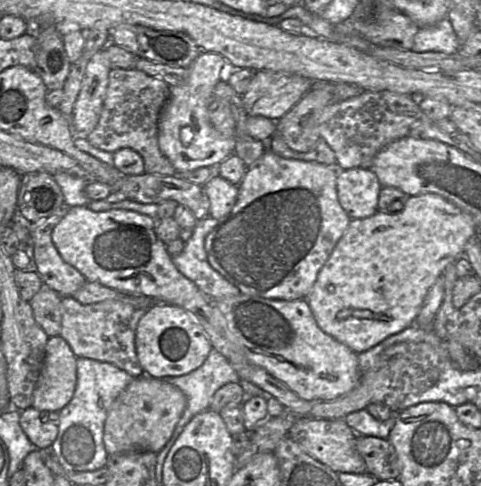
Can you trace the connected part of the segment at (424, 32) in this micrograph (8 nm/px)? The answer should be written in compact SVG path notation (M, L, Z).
M445 17L434 25L421 27L414 37L411 51L454 55L459 49L460 41L448 17Z

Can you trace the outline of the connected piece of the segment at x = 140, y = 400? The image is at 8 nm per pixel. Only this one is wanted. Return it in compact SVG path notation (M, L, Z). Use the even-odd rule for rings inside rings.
M145 374L135 377L109 408L103 432L107 455L127 452L159 453L171 438L186 403L182 390L164 379Z

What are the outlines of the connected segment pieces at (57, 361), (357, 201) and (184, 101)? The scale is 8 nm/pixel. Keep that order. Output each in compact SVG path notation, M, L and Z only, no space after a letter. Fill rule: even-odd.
M61 336L49 337L45 357L33 391L32 407L59 412L74 395L77 357Z
M371 169L339 170L336 189L339 204L351 219L363 219L378 211L382 186Z
M202 51L188 68L187 80L179 86L170 87L169 99L158 122L158 145L177 173L219 166L235 154L235 138L227 138L218 132L208 115L209 105L214 101L215 86L232 72L227 67L228 62L221 55Z

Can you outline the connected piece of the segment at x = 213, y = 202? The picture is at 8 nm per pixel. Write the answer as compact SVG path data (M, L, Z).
M216 176L202 187L210 202L208 217L219 220L231 212L237 201L239 185Z

